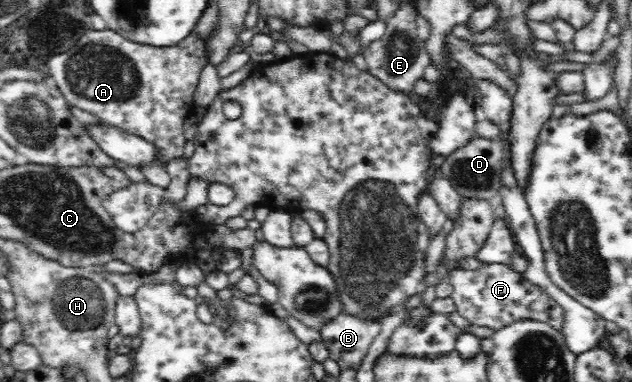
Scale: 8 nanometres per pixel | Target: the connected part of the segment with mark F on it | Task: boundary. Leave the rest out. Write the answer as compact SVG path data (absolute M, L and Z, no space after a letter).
M481 262L479 267L475 269L463 269L461 267L453 267L448 271L448 274L446 275L445 281L447 283L450 283L453 286L453 294L452 299L454 300L454 305L456 306L456 311L461 315L461 318L463 320L467 321L467 324L475 325L478 327L487 327L489 330L500 331L501 329L504 329L505 327L510 327L513 323L516 323L520 320L534 320L534 321L541 321L545 323L549 323L554 329L561 330L563 325L563 318L564 318L564 310L559 306L555 300L553 300L549 293L547 293L547 290L545 288L538 286L535 283L531 283L531 281L525 279L522 275L519 275L516 271L513 271L511 269L511 266L504 264L504 263L483 263Z

